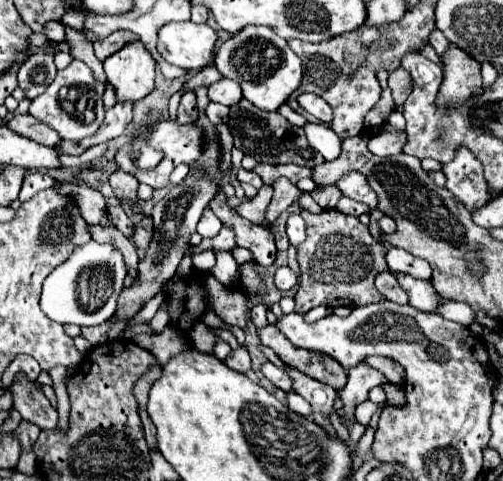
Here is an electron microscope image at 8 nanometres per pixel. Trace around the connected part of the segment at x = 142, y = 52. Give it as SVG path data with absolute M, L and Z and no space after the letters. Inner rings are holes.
M142 41L122 47L104 61L108 83L116 89L118 103L136 103L154 89L154 59Z

